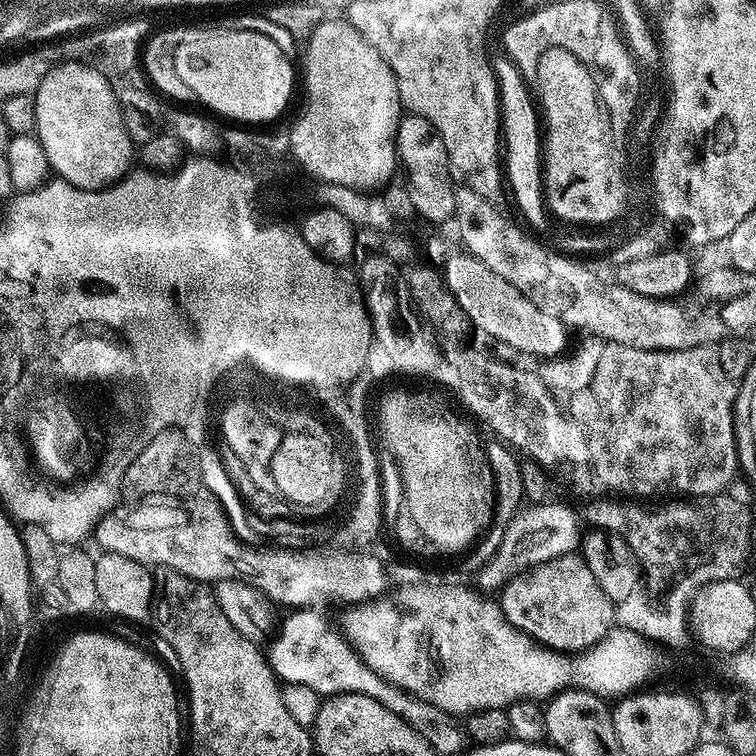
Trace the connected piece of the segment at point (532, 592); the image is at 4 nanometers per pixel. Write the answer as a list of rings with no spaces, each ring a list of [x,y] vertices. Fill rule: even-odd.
[[[559,556],[537,568],[516,576],[499,593],[498,603],[504,616],[517,631],[524,633],[545,649],[580,654],[595,646],[610,629],[617,609],[610,598],[602,594],[602,586],[594,582],[590,566],[583,556]]]

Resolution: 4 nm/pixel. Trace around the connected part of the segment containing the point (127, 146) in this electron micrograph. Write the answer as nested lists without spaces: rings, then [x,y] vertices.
[[[65,62],[50,69],[34,95],[34,134],[46,150],[49,169],[68,184],[91,192],[121,180],[134,164],[134,145],[122,122],[118,92],[112,88],[90,65]]]

